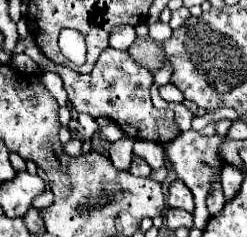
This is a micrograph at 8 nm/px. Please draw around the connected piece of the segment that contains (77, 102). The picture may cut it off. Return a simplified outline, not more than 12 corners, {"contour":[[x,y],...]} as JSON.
{"contour":[[106,48],[90,74],[46,60],[78,112],[108,116],[134,140],[170,142],[174,110],[150,102],[152,74],[126,50]]}

